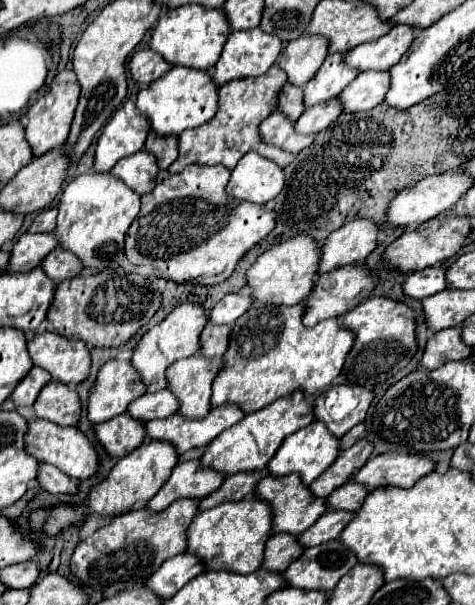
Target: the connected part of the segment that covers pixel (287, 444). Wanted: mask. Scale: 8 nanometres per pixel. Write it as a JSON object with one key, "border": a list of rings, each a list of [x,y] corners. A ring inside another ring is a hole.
{"border":[[[312,422],[310,426],[294,432],[292,436],[288,436],[282,442],[278,452],[268,462],[268,472],[270,472],[270,476],[276,476],[276,478],[278,476],[288,476],[288,474],[298,474],[302,484],[308,486],[332,464],[332,460],[336,460],[338,452],[340,452],[338,438],[330,436],[330,432],[326,432],[326,428],[322,428],[322,424]]]}

